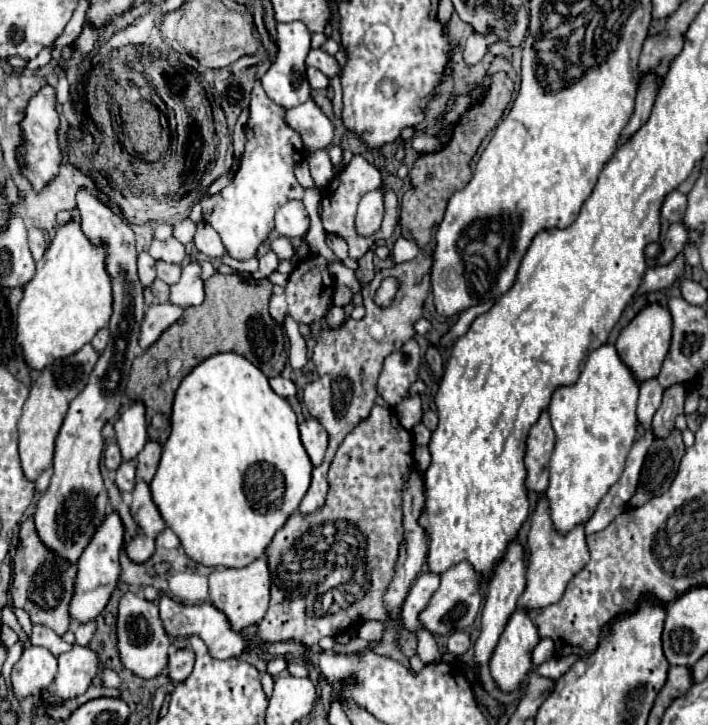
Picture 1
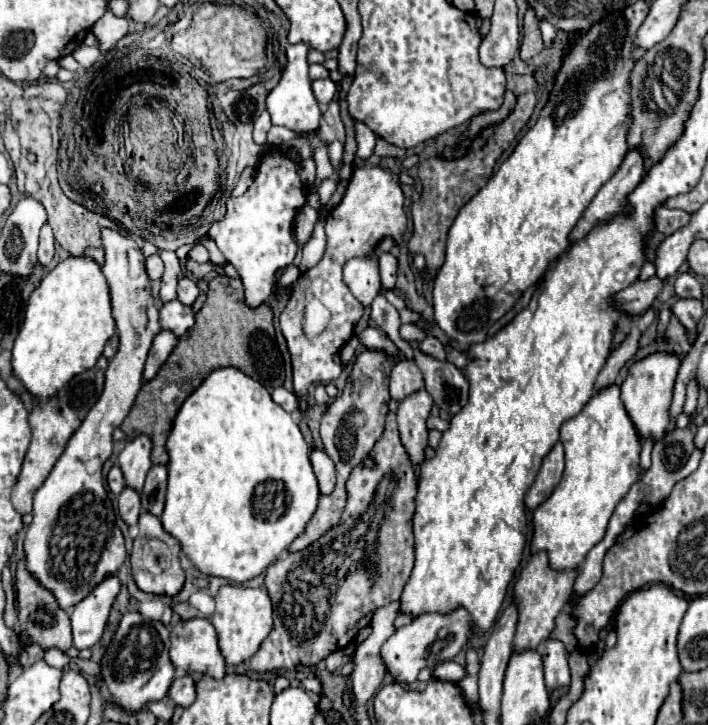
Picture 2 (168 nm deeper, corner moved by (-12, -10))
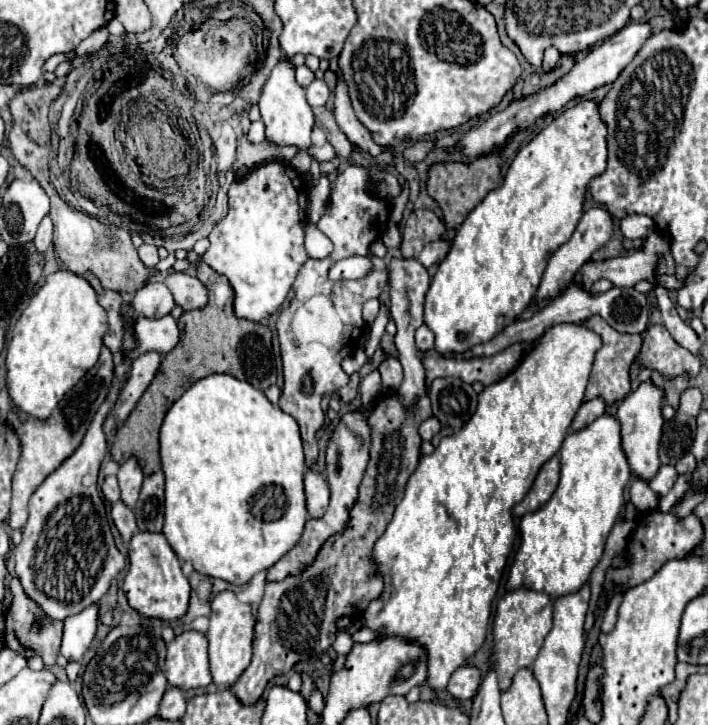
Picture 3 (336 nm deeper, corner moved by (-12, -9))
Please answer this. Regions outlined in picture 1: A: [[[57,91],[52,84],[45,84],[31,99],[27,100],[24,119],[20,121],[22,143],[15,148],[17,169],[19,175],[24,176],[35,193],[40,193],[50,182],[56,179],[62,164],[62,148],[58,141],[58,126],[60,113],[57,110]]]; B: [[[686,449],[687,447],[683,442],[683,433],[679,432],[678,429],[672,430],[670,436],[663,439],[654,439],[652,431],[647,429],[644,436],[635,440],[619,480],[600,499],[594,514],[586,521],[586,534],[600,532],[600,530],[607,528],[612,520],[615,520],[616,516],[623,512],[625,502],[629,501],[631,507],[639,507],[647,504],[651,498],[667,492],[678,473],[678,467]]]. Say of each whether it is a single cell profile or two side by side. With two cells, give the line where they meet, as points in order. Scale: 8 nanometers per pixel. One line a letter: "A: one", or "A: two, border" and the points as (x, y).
A: one
B: two, border (655, 439), (648, 446), (645, 453), (637, 484), (629, 501)

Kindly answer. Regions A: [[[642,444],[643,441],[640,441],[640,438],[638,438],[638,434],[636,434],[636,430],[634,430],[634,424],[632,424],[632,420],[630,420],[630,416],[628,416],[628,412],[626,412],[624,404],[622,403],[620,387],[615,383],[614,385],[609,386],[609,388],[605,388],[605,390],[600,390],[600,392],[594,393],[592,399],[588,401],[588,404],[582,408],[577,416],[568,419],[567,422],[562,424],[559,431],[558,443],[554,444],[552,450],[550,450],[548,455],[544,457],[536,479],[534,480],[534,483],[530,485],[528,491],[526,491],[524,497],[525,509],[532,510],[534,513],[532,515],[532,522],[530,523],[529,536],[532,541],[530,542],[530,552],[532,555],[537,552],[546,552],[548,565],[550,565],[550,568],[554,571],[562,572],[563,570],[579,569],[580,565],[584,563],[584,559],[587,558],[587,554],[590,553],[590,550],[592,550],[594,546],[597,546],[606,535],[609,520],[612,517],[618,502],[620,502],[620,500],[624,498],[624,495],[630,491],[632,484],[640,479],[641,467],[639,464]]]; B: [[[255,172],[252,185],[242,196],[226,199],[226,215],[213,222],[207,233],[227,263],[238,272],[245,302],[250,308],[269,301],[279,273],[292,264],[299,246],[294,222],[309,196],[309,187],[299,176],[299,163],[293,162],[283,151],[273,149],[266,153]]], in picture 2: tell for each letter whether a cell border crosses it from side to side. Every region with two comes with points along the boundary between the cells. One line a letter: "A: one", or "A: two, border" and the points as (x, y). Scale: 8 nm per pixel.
A: two, border (558, 441), (563, 448), (564, 457), (561, 477), (551, 493), (533, 511)
B: one

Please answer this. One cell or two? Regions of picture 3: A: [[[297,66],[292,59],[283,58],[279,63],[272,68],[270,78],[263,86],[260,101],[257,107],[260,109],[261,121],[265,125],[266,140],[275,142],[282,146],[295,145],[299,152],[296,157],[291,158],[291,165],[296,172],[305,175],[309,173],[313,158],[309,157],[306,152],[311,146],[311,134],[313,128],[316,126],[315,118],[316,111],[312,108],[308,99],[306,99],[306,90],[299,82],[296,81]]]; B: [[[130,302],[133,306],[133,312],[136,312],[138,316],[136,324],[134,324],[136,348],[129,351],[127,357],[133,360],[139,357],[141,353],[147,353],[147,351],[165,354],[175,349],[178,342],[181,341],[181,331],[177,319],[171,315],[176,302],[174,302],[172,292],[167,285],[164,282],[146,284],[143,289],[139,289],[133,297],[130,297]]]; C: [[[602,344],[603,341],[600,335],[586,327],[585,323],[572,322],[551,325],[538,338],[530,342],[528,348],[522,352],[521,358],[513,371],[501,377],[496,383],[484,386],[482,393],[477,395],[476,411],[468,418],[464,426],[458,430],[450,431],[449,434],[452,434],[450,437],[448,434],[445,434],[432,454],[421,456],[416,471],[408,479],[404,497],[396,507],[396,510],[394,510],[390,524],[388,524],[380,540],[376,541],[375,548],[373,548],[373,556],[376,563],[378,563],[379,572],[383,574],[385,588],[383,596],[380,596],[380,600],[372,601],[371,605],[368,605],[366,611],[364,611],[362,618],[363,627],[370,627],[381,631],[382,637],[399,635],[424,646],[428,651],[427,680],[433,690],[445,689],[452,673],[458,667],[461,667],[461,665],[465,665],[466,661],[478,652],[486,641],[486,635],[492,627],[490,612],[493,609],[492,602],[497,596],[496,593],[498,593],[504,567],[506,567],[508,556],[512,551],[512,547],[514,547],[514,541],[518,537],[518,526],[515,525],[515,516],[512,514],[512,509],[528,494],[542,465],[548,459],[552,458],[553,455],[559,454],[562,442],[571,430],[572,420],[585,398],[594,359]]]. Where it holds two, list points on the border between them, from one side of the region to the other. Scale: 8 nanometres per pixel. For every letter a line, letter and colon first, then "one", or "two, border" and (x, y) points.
A: one
B: two, border (170, 313), (168, 312), (158, 317), (138, 315)
C: one

